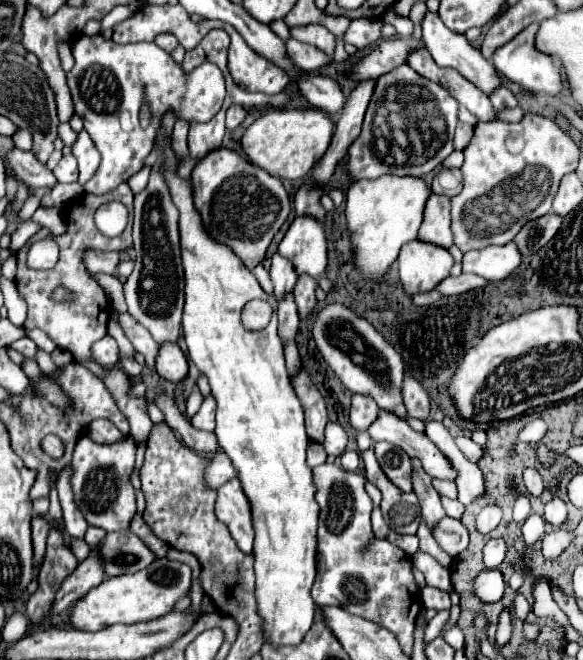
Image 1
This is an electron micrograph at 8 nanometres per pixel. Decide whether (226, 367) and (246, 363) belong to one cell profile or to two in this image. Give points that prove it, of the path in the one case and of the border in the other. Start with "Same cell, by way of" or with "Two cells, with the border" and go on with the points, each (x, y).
Same cell, by way of (236, 367)

